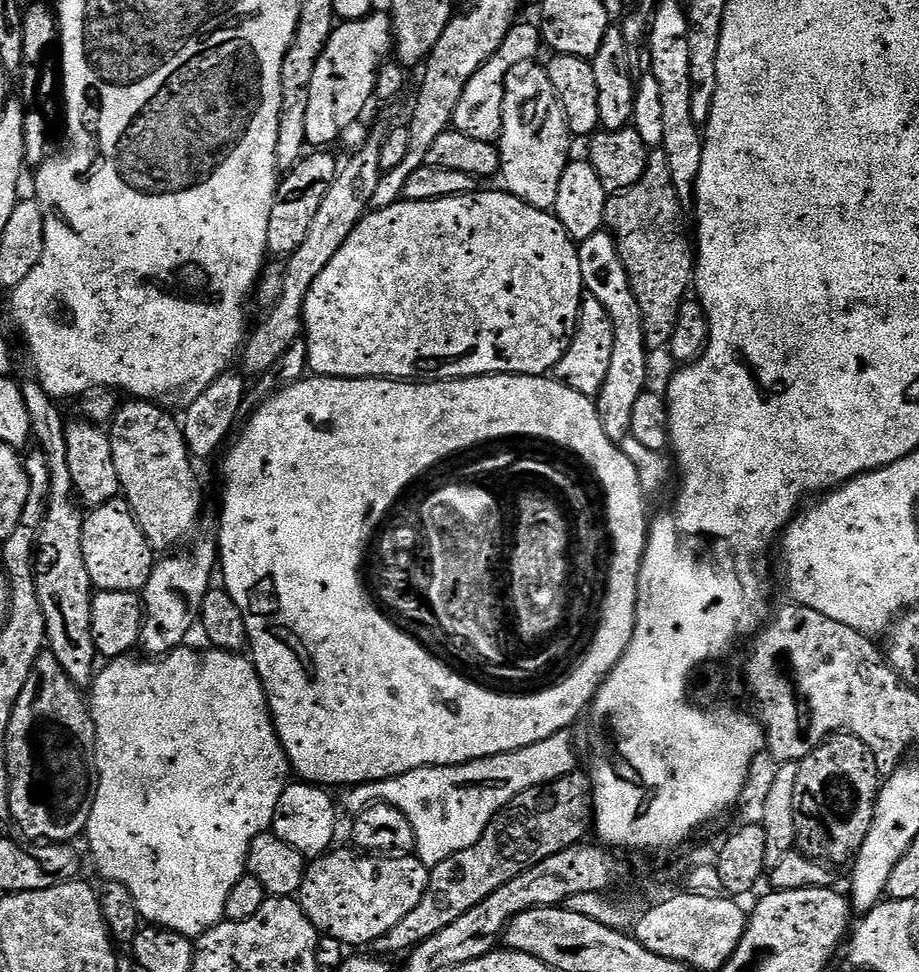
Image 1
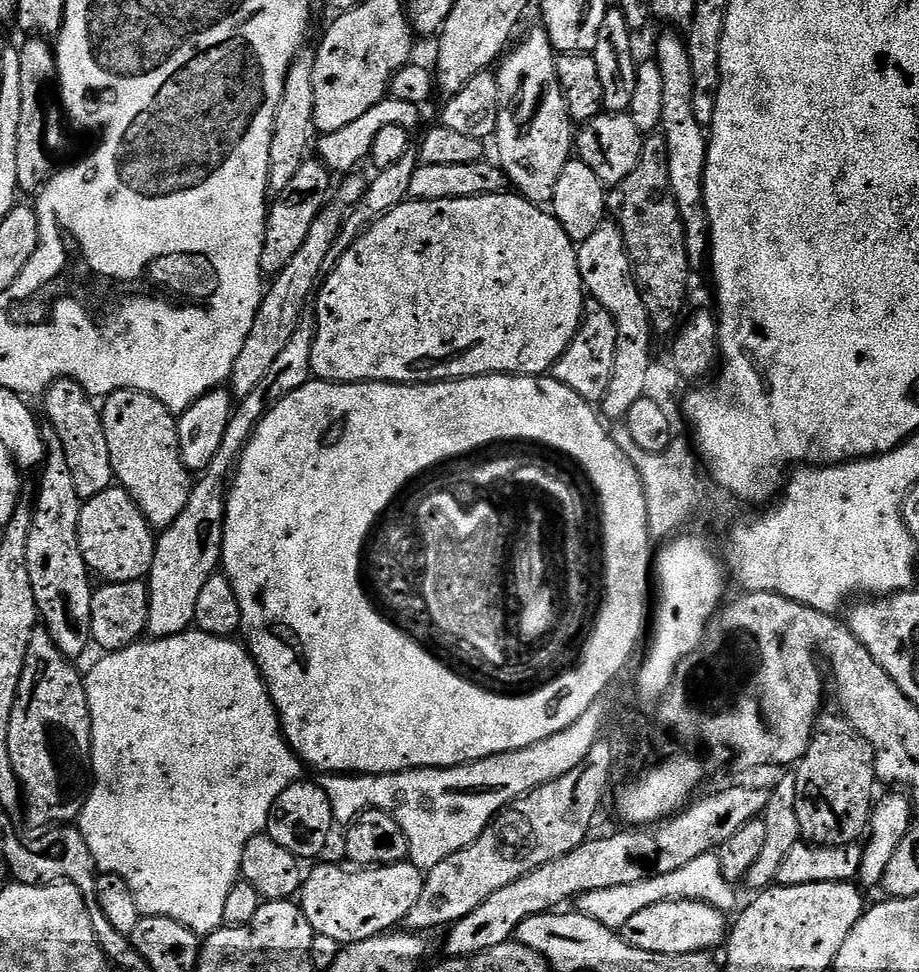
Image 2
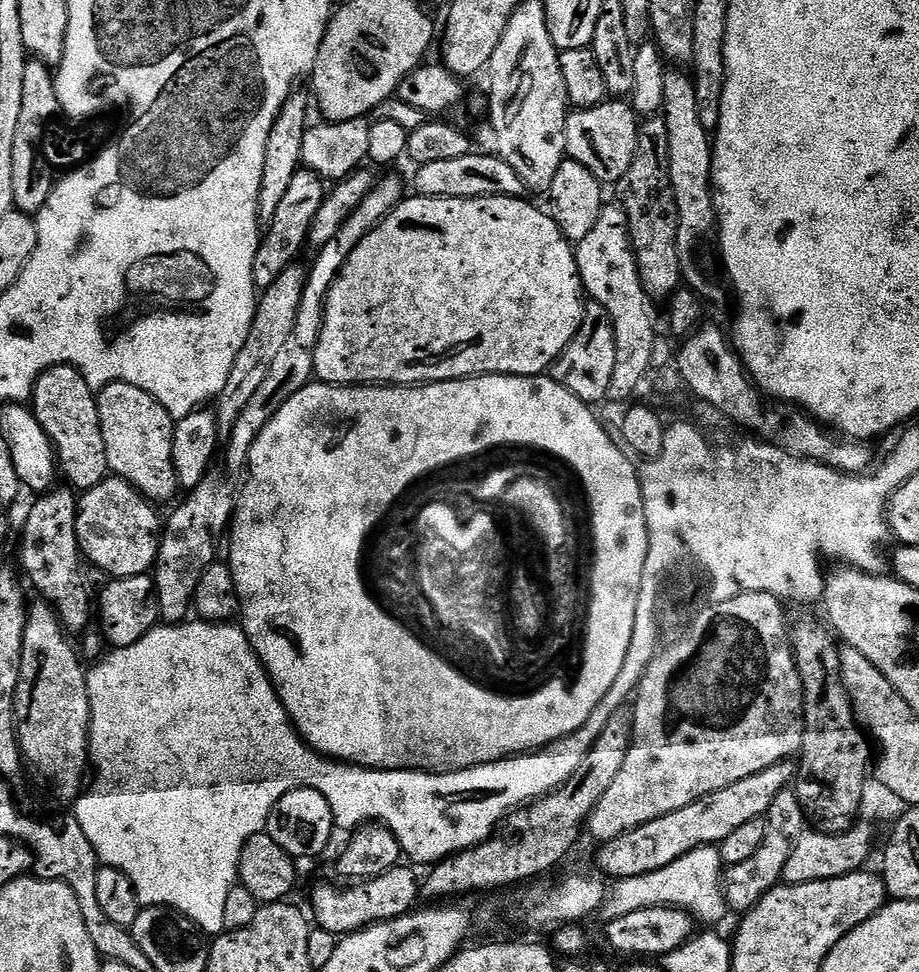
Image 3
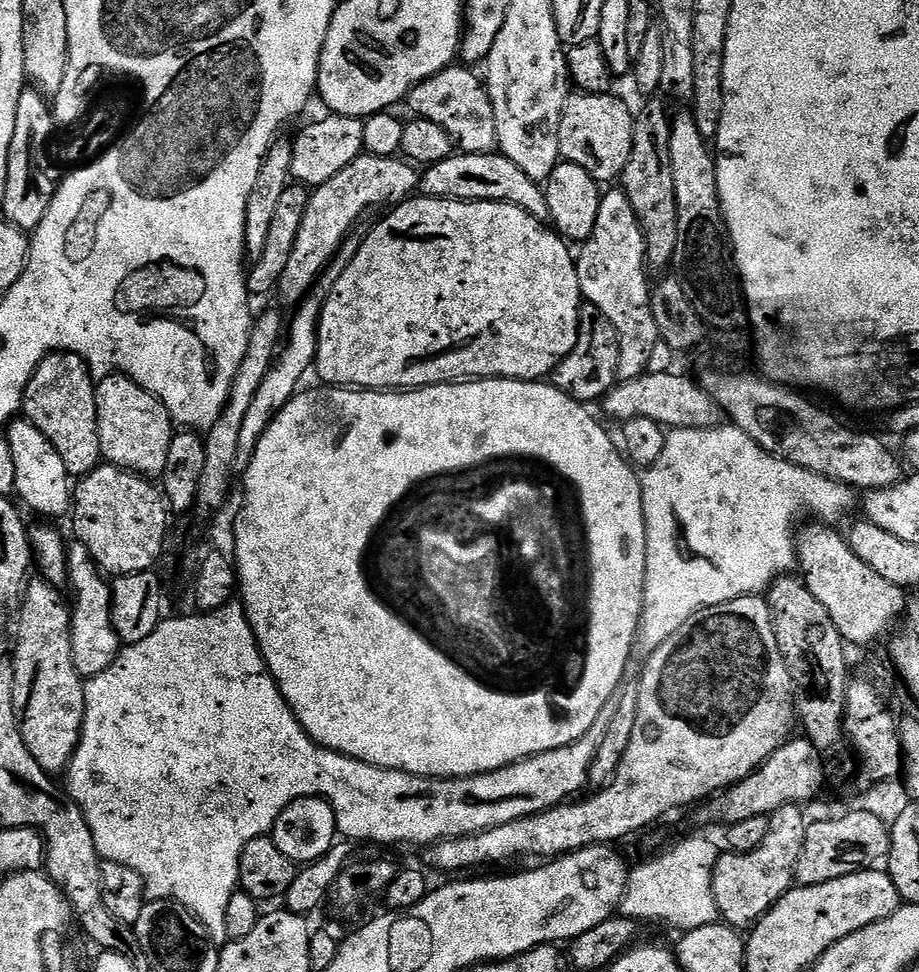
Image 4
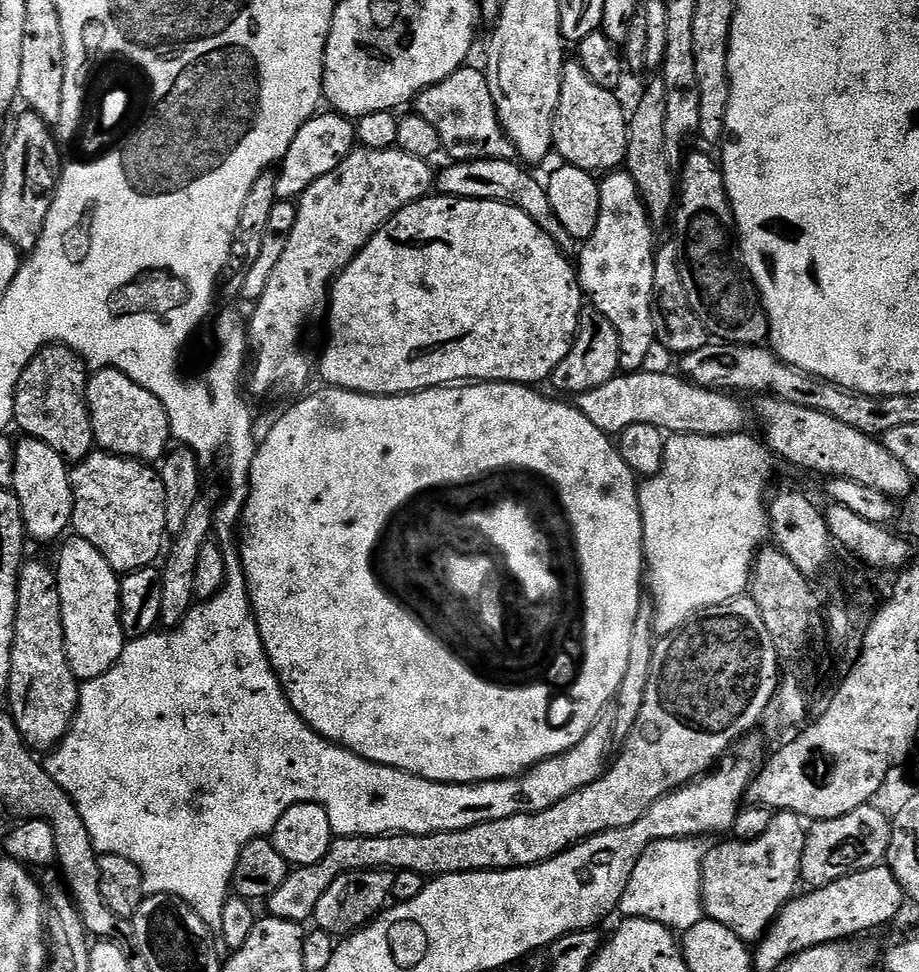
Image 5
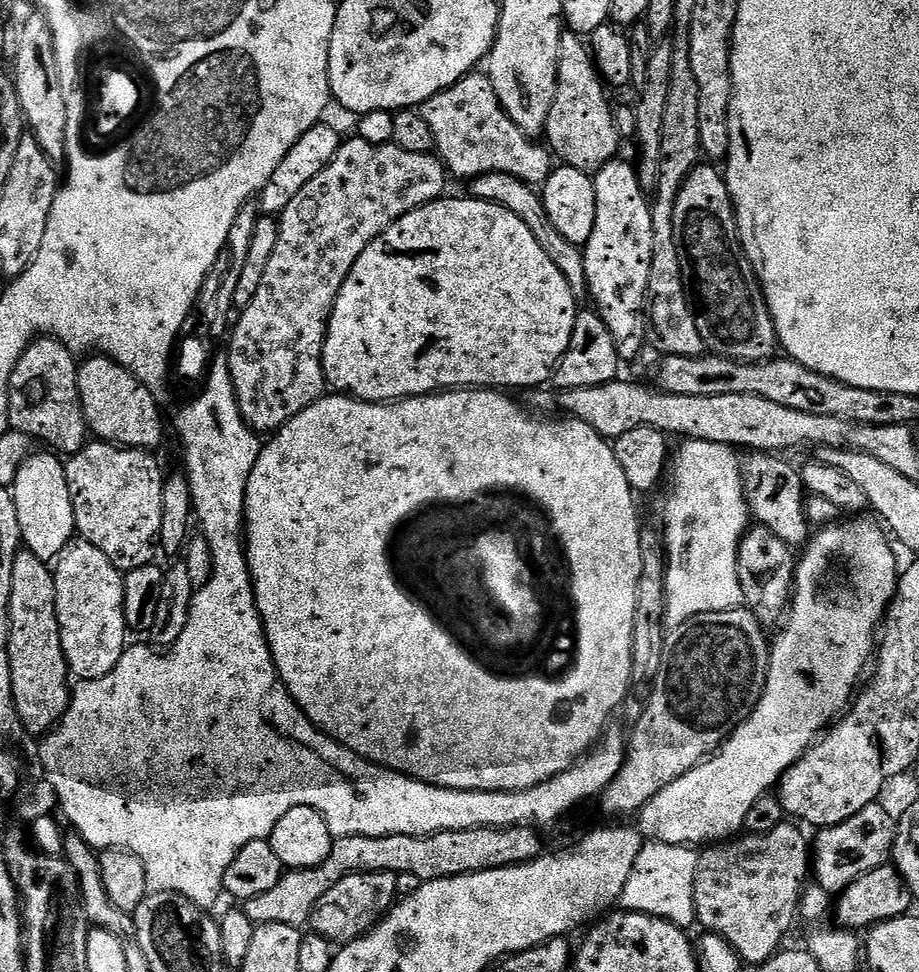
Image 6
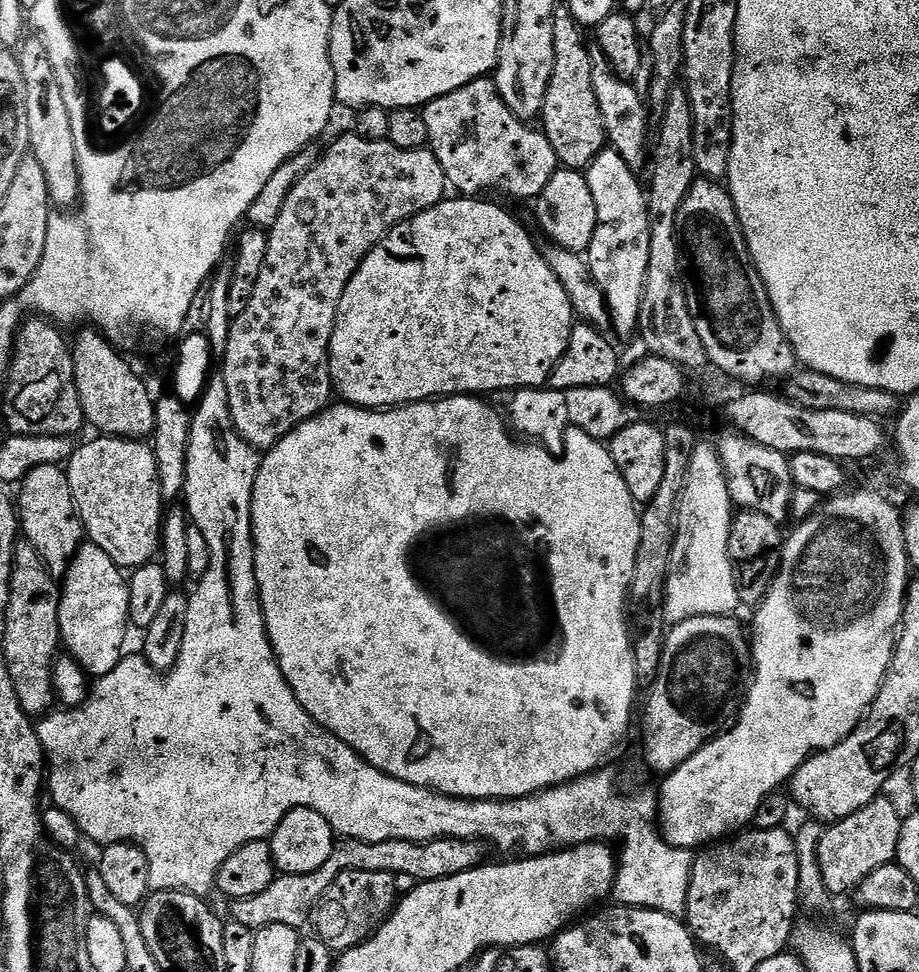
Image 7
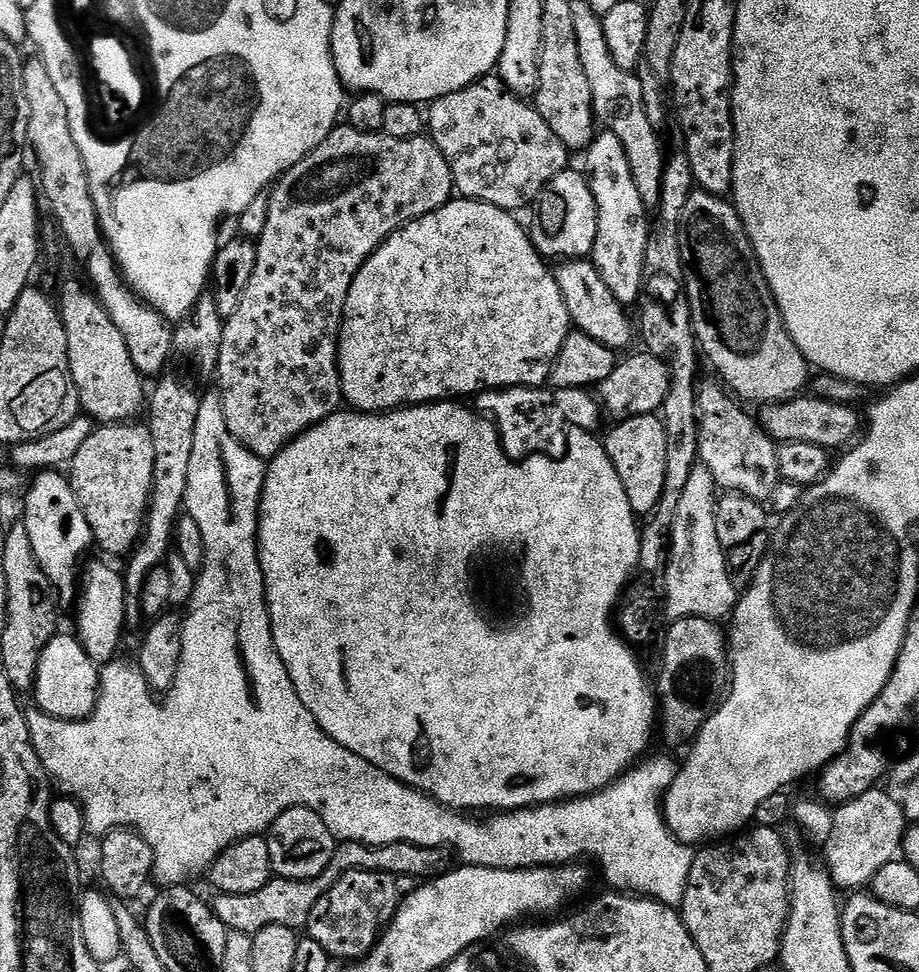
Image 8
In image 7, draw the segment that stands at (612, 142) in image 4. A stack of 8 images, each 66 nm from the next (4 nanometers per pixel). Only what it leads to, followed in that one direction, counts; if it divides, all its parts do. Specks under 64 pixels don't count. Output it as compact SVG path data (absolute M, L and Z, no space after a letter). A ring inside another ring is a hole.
M557 6L552 26L554 64L539 119L544 135L554 147L557 161L563 167L581 171L587 169L607 145L602 110L598 110L598 98L594 98L592 63L581 25L576 23L567 6Z

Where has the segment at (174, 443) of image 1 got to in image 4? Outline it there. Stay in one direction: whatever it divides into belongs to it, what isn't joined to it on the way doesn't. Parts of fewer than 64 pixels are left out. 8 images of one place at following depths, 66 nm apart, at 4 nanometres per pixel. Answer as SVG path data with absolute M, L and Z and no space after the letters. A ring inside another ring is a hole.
M129 376L103 377L96 384L96 409L98 410L98 442L101 457L116 468L125 468L145 478L163 477L170 442L174 435L172 417L166 406L154 398Z

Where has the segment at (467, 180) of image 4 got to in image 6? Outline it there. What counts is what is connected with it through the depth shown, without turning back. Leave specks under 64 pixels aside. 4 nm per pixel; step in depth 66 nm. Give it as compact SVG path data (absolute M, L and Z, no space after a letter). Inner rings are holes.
M491 172L485 176L476 177L471 181L470 188L472 188L471 199L497 204L518 214L518 218L522 218L522 222L526 222L526 226L530 226L530 234L534 234L534 238L538 238L538 242L544 244L546 254L550 254L554 266L558 266L558 270L562 270L562 278L566 278L566 282L570 282L570 290L573 294L577 298L588 296L588 283L586 282L584 254L581 245L562 238L562 233L554 227L554 222L550 222L550 214L546 214L543 195L533 185L522 182L510 174Z

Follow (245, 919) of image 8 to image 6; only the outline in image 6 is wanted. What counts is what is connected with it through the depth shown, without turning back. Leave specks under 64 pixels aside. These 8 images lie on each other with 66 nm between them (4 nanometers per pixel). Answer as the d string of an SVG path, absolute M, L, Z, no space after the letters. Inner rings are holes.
M519 824L513 828L467 828L466 830L450 830L449 832L436 832L433 836L337 836L333 839L332 849L322 862L313 868L294 868L285 871L284 877L278 881L266 894L258 894L258 898L243 901L244 913L256 924L281 924L303 929L312 919L316 903L323 898L326 890L351 872L394 872L397 877L402 874L414 874L421 882L441 880L465 876L475 872L485 872L495 868L509 868L515 864L526 864L541 855L541 833L531 826Z

